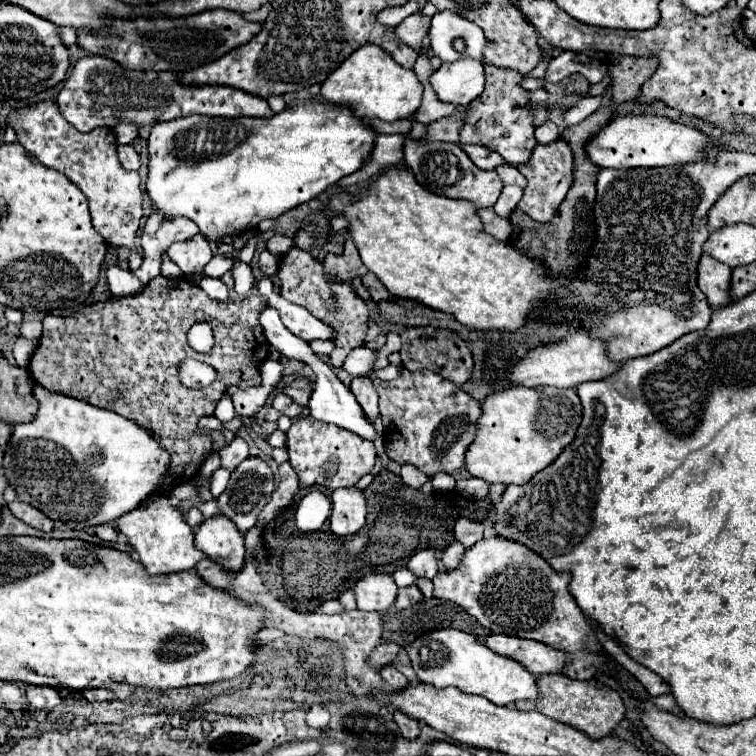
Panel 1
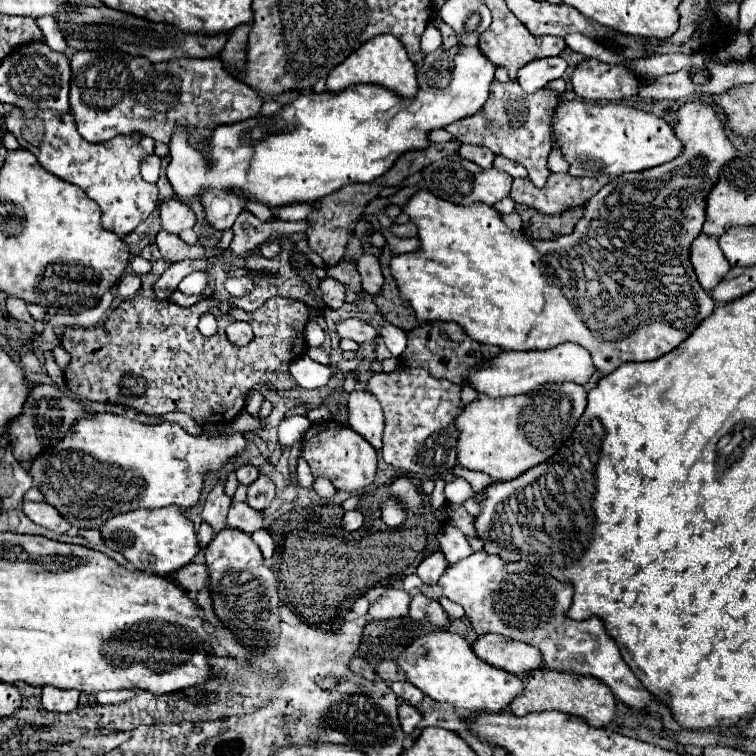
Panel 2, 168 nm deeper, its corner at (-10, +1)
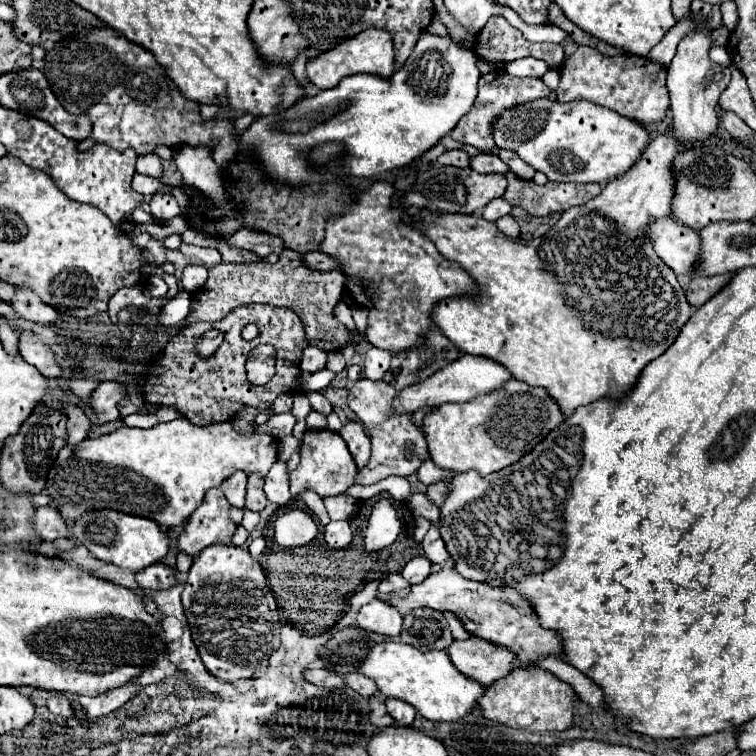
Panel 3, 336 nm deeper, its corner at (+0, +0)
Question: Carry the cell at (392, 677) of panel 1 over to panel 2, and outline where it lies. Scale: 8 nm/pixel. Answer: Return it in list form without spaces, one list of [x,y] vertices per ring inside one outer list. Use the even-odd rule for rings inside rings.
[[[395,682],[395,684],[391,684],[391,690],[397,694],[397,696],[401,696],[401,698],[405,698],[409,704],[419,704],[425,696],[423,696],[423,692],[419,692],[419,688],[415,688],[411,682]]]

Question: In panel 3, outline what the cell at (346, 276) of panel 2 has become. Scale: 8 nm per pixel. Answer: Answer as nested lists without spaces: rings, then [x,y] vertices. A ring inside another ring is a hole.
[[[285,249],[279,257],[277,263],[221,263],[217,267],[211,267],[209,269],[209,279],[205,281],[205,285],[195,293],[191,293],[191,311],[189,315],[185,317],[185,323],[179,325],[185,327],[193,321],[219,321],[223,319],[227,313],[231,313],[233,309],[241,307],[241,305],[247,305],[247,303],[273,303],[277,307],[285,307],[285,309],[293,309],[301,323],[303,323],[303,329],[305,329],[305,335],[307,335],[307,341],[321,341],[325,343],[325,351],[339,351],[343,349],[347,343],[349,343],[349,331],[345,329],[343,323],[339,323],[335,319],[335,305],[337,301],[341,299],[341,293],[343,293],[343,273],[340,270],[332,271],[311,271],[307,267],[301,265],[301,255],[299,253],[293,253],[289,249]]]

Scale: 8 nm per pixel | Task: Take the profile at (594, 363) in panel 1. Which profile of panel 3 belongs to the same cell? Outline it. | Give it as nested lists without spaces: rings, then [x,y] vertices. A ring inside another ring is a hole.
[[[463,355],[461,359],[445,365],[445,369],[437,371],[433,377],[419,381],[417,385],[405,387],[395,399],[393,399],[393,411],[395,413],[413,413],[421,407],[439,407],[443,403],[453,403],[453,401],[469,401],[477,395],[485,395],[501,387],[507,379],[511,379],[509,371],[501,367],[499,363],[493,363],[491,359],[485,357],[475,357],[475,355]]]

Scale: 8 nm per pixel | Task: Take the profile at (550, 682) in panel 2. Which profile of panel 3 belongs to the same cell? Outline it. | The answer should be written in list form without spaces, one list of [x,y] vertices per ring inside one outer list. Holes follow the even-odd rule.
[[[517,667],[507,677],[491,683],[485,687],[483,697],[479,699],[477,707],[481,709],[483,717],[523,729],[529,733],[545,733],[545,731],[565,731],[573,723],[573,701],[575,691],[571,685],[563,683],[561,679],[553,677],[551,673],[539,667]]]

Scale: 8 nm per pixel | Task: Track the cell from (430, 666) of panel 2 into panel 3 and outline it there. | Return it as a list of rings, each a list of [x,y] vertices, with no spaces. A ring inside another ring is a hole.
[[[401,641],[377,643],[359,665],[359,673],[373,679],[377,691],[385,697],[397,697],[417,709],[417,713],[429,721],[457,721],[469,709],[477,705],[485,687],[471,681],[463,673],[457,673],[445,651],[421,653],[413,645]]]

